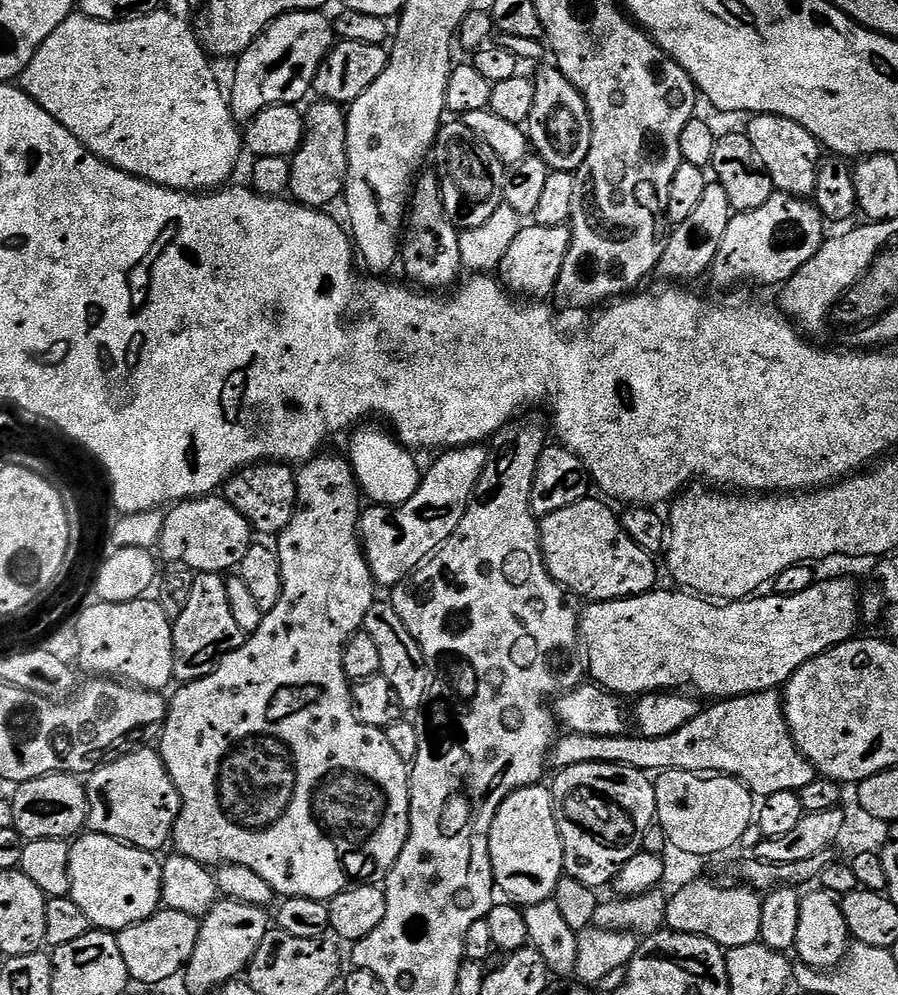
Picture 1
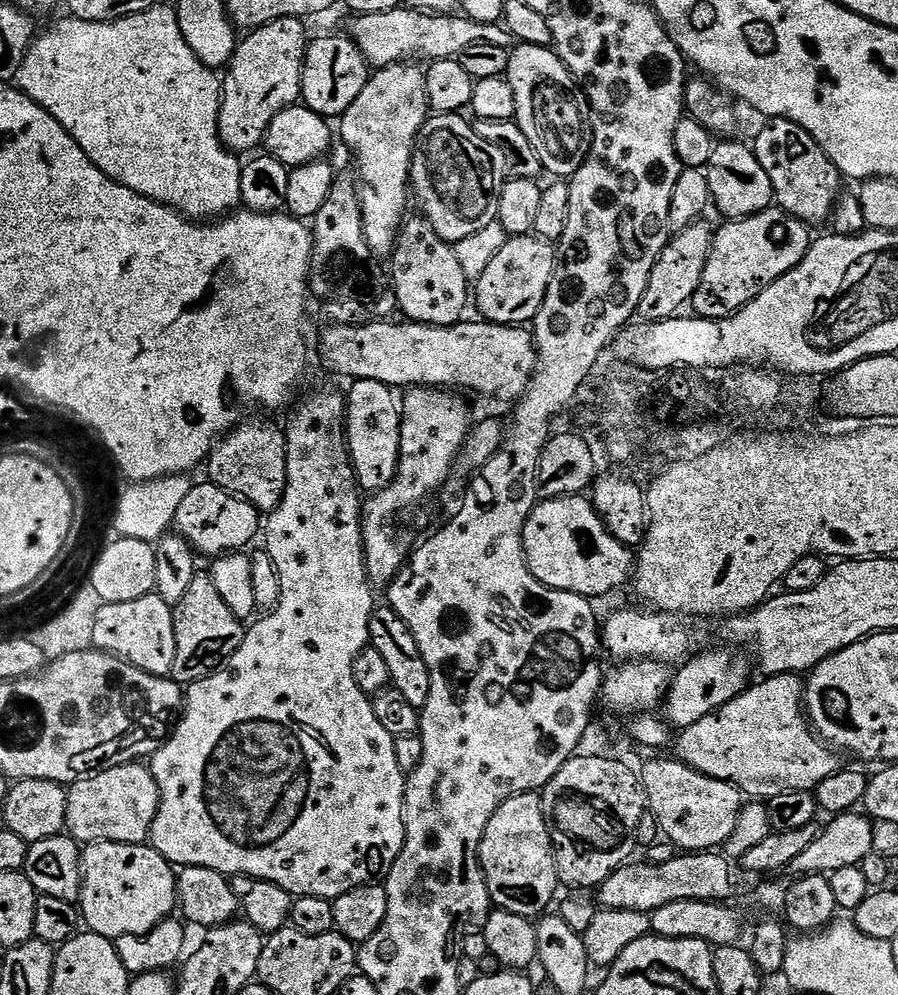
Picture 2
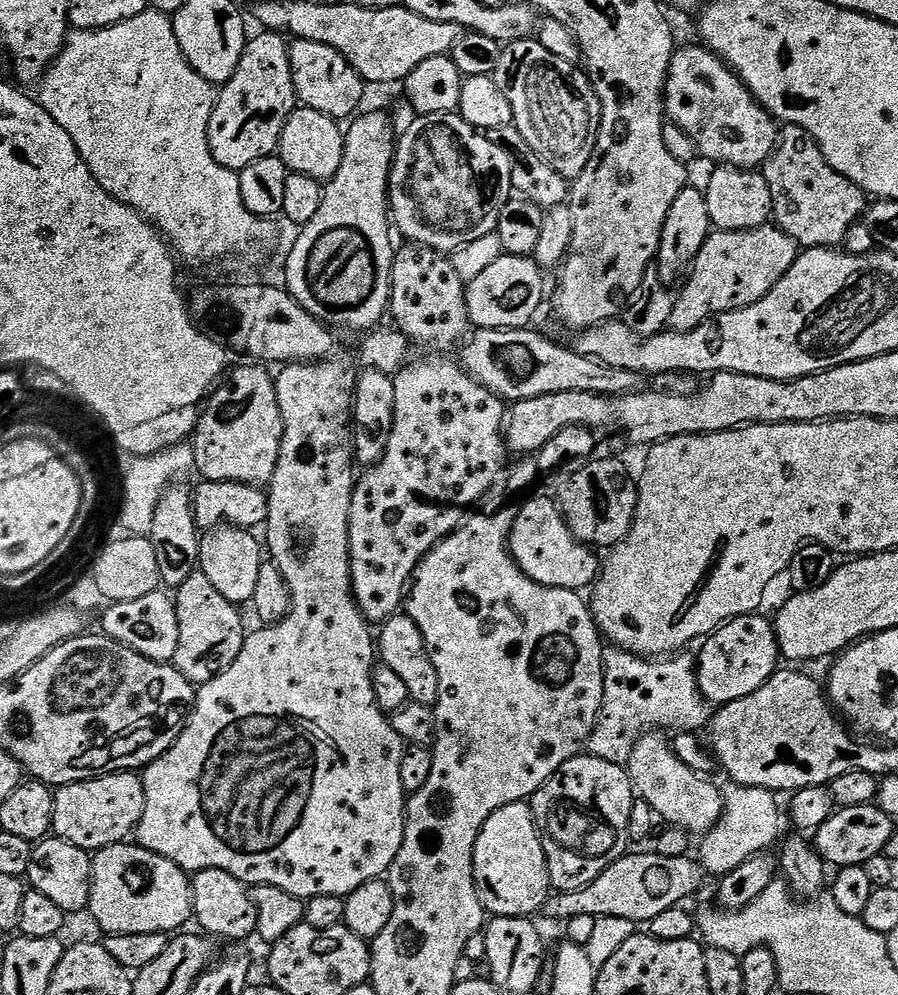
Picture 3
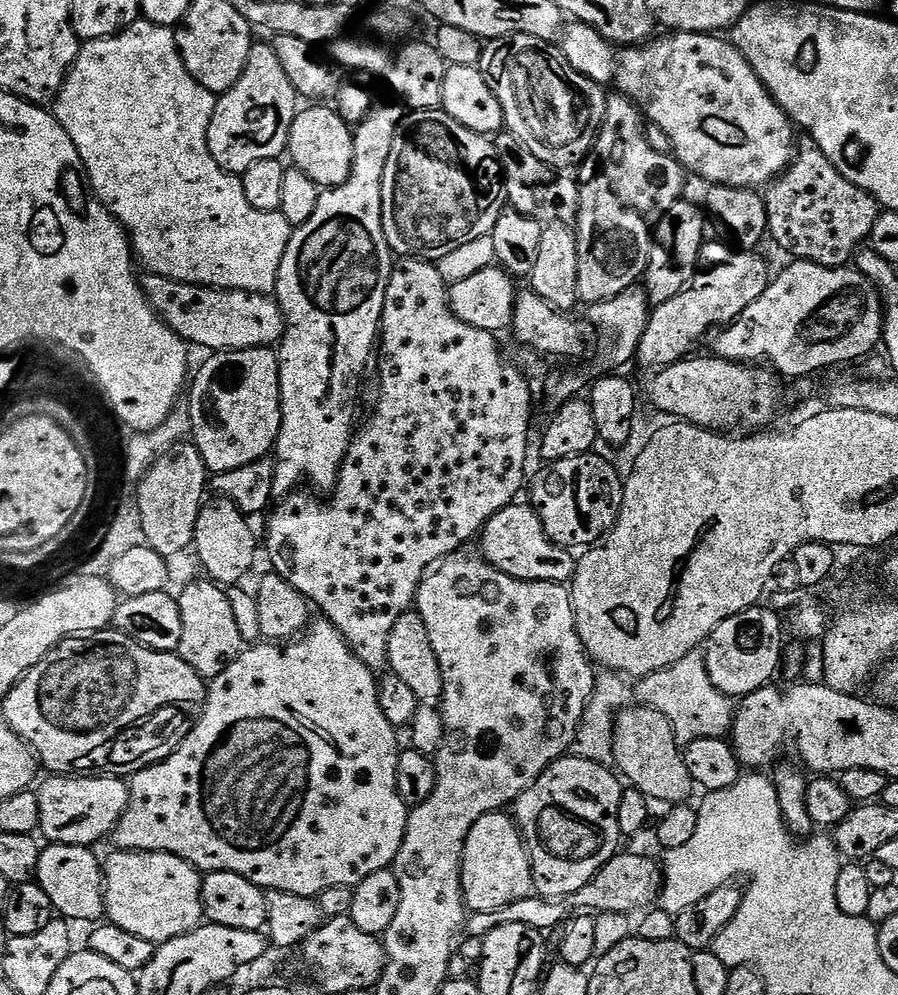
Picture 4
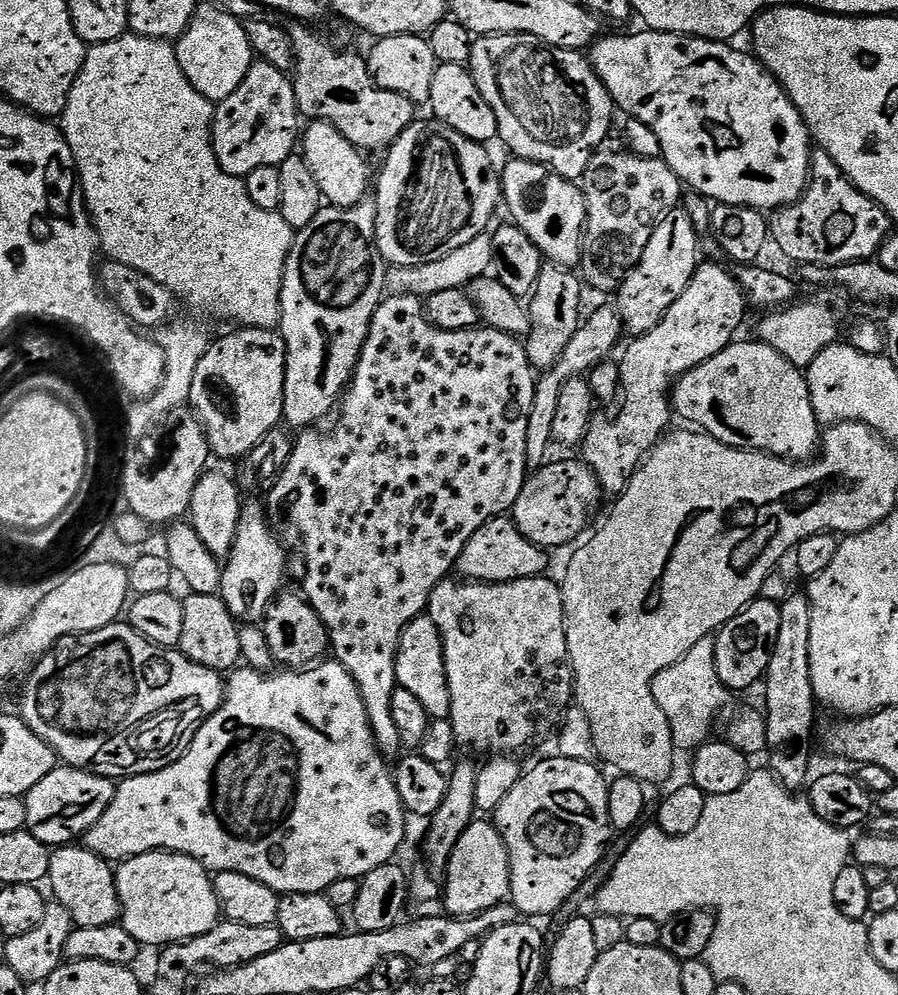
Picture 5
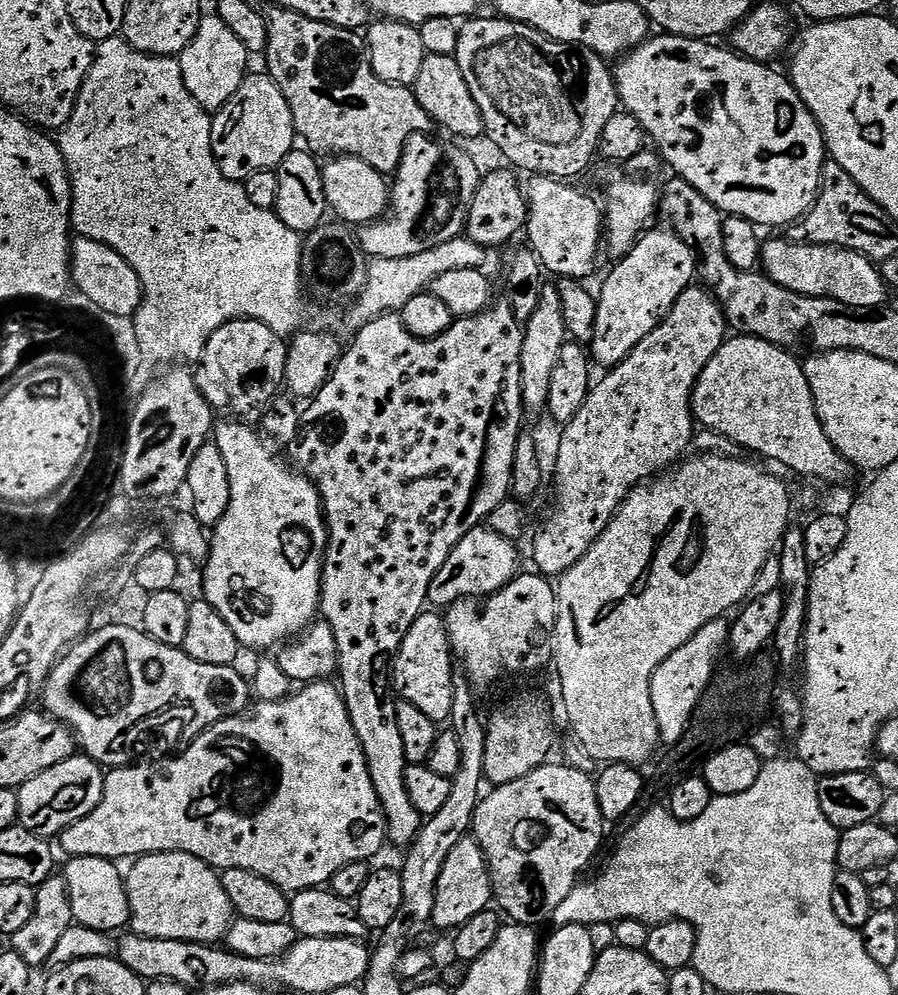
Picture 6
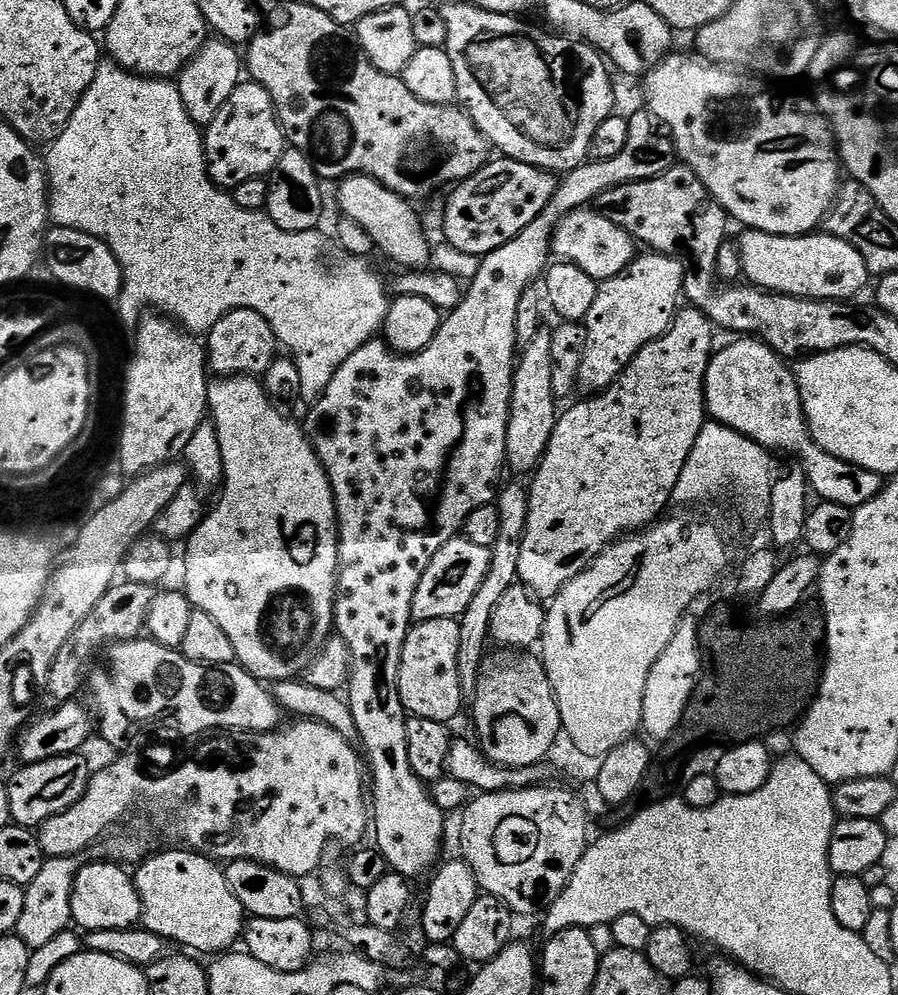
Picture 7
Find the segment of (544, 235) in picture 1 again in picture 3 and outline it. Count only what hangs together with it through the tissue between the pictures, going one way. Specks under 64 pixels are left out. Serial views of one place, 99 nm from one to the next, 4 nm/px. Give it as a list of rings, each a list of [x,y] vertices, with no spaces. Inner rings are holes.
[[[531,255],[500,256],[478,278],[467,281],[464,297],[469,321],[477,329],[529,327],[544,300],[544,276]]]

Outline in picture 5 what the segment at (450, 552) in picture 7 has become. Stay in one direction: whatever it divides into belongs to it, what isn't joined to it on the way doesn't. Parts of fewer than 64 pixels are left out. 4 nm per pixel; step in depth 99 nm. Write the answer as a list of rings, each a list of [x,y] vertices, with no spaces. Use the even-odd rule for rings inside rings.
[[[507,515],[495,516],[486,522],[466,542],[458,558],[455,571],[465,581],[481,584],[505,584],[511,580],[530,580],[541,575],[547,566],[545,553],[534,542],[530,542],[518,530],[518,526]]]

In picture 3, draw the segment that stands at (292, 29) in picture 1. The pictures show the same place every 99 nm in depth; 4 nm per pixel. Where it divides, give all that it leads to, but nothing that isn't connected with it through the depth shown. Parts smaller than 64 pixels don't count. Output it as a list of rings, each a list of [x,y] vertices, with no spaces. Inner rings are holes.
[[[260,30],[257,33],[253,40],[251,37],[245,43],[238,70],[234,70],[234,78],[230,78],[230,82],[219,89],[214,114],[210,114],[208,123],[210,154],[214,154],[214,162],[226,166],[231,172],[239,172],[241,168],[250,166],[250,162],[258,162],[258,158],[273,155],[280,147],[280,135],[290,114],[298,107],[294,78],[290,70],[289,41],[279,32]]]

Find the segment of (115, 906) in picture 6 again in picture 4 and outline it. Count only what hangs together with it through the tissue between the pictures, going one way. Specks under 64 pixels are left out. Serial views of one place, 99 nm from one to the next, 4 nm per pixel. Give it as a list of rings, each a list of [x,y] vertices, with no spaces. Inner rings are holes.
[[[53,844],[41,847],[34,880],[46,890],[53,909],[69,922],[96,920],[104,916],[104,869],[91,847]]]

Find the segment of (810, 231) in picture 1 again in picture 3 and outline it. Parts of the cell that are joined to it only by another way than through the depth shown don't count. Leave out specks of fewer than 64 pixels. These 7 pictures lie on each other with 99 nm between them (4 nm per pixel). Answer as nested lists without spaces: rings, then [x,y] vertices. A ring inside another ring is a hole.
[[[772,222],[754,230],[713,231],[687,273],[684,289],[679,289],[674,312],[670,314],[671,327],[677,332],[689,332],[718,314],[733,312],[766,298],[790,266],[794,266],[797,255],[796,243]]]

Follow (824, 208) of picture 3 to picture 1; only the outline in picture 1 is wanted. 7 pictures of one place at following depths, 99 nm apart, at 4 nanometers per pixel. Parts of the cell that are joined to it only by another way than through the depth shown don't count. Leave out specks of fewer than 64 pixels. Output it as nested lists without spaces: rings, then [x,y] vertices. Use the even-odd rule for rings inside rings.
[[[756,114],[746,127],[750,146],[758,154],[762,166],[770,174],[772,186],[776,192],[785,192],[787,196],[808,198],[815,193],[818,182],[818,164],[822,159],[822,145],[817,142],[798,122],[774,114]]]

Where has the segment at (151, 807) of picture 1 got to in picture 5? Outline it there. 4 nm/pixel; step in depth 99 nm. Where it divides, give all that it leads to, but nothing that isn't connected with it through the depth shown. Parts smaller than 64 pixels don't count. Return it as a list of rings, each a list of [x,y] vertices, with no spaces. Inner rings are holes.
[[[57,766],[38,786],[24,797],[26,802],[26,831],[34,834],[38,842],[49,846],[68,846],[79,841],[84,833],[106,814],[106,806],[116,793],[116,784],[109,777],[97,776],[95,772],[83,772],[77,768]]]

